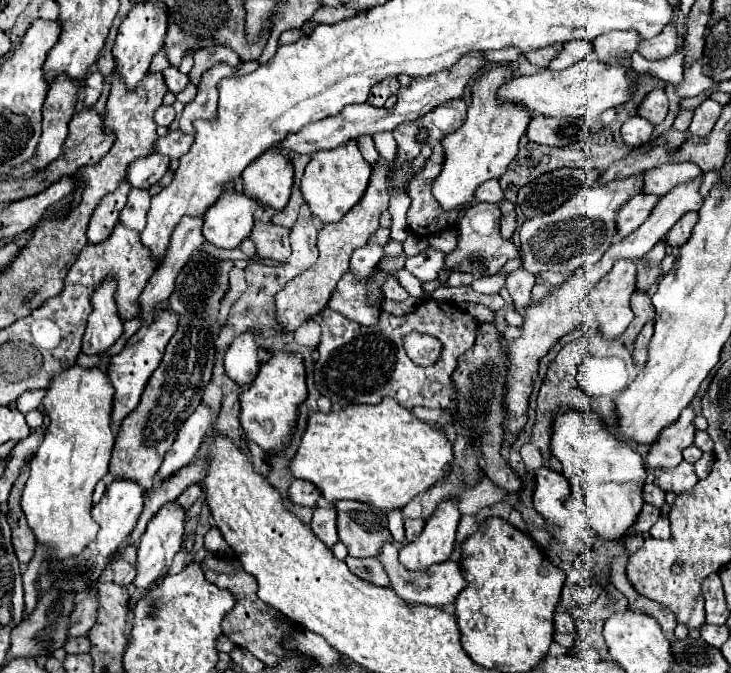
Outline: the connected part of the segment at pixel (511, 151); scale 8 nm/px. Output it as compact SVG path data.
M494 68L482 76L472 86L472 104L468 106L468 116L452 134L446 134L442 140L444 146L444 166L440 176L432 182L432 194L444 210L460 210L464 206L478 204L476 190L492 178L500 178L508 164L518 154L518 140L526 134L530 116L518 106L502 106L498 102L498 88L506 82L508 70Z

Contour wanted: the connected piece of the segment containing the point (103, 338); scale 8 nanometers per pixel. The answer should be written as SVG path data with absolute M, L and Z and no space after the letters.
M110 274L92 294L92 312L88 318L86 334L82 340L84 354L106 352L122 334L122 320L118 316L118 306L114 300L118 280Z

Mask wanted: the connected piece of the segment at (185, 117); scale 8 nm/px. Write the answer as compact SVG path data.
M220 62L202 76L196 98L184 106L184 112L180 116L180 130L184 134L194 134L194 126L192 126L194 120L214 120L216 118L218 107L218 88L216 86L222 78L228 78L228 76L238 76L238 66Z

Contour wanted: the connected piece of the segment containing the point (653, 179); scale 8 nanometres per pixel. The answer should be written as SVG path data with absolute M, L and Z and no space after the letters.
M682 162L682 164L664 164L652 170L644 172L644 192L662 196L670 192L674 186L682 182L690 182L702 174L702 170L694 162Z

